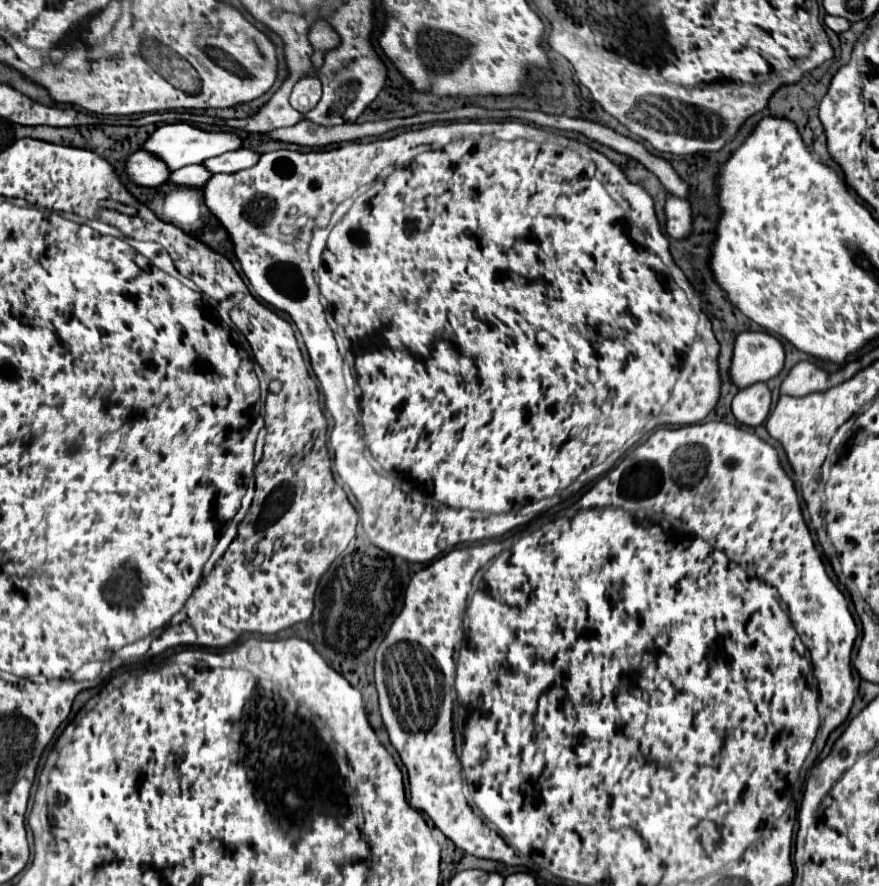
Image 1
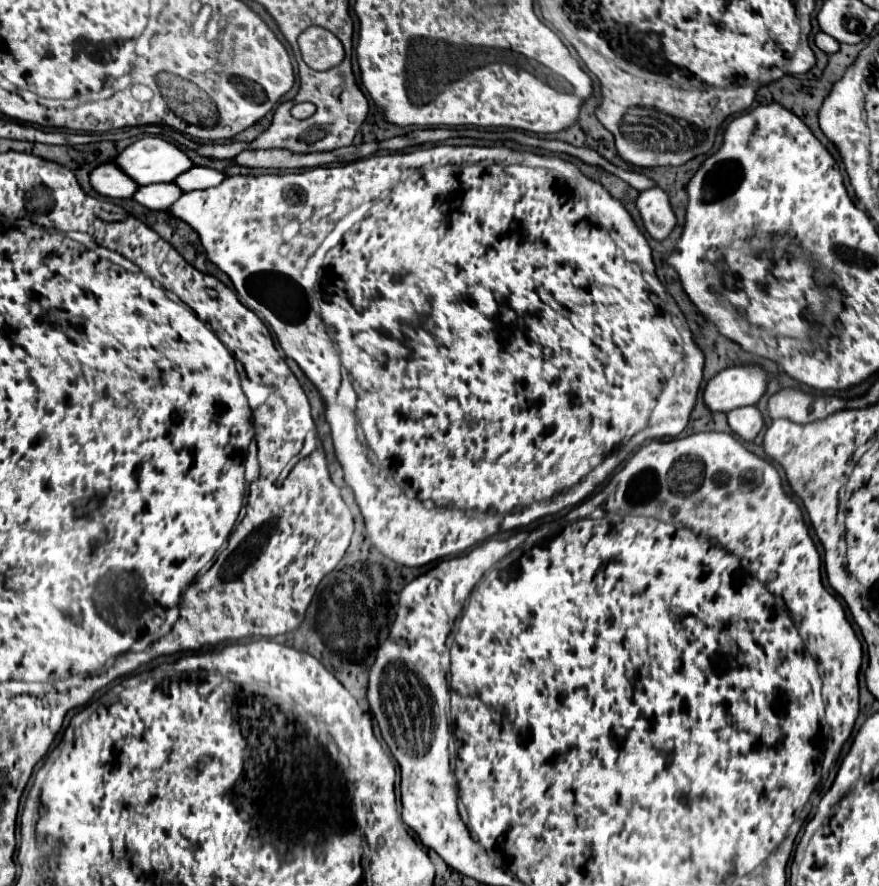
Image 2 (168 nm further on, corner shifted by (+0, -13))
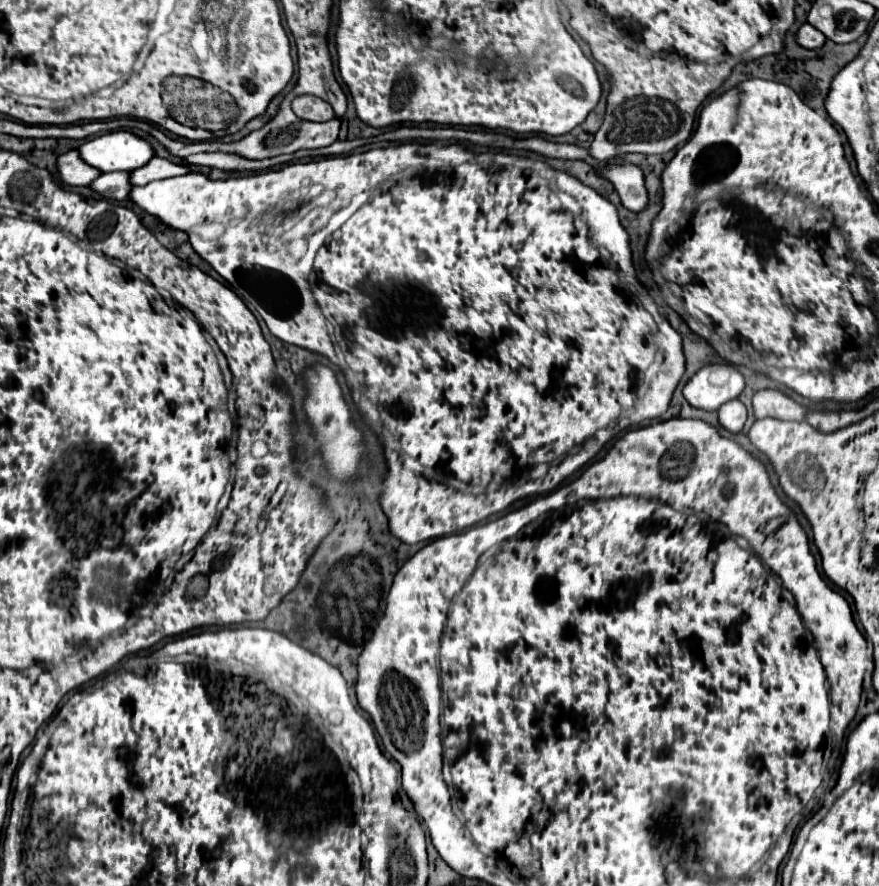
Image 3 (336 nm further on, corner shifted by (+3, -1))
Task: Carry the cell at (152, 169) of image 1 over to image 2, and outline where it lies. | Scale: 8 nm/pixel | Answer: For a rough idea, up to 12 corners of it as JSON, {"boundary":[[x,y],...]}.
{"boundary":[[113,163],[91,173],[97,193],[113,199],[129,199],[139,191],[129,175]]}

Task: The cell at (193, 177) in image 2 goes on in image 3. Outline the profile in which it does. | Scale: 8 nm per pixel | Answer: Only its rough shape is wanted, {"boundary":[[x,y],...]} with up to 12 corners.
{"boundary":[[154,157],[130,171],[130,185],[186,175],[186,165]]}

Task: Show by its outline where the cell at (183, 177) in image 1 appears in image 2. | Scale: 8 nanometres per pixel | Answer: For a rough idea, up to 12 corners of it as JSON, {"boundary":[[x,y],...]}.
{"boundary":[[175,185],[141,187],[133,199],[167,211],[183,191]]}

